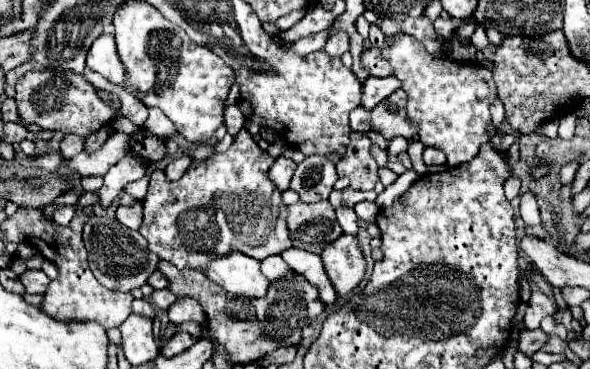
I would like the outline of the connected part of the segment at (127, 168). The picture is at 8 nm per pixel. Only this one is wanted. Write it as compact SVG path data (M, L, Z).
M126 153L103 177L104 183L98 190L102 207L108 209L130 181L144 177L144 171L146 171L146 165L142 165L142 161L136 155Z

